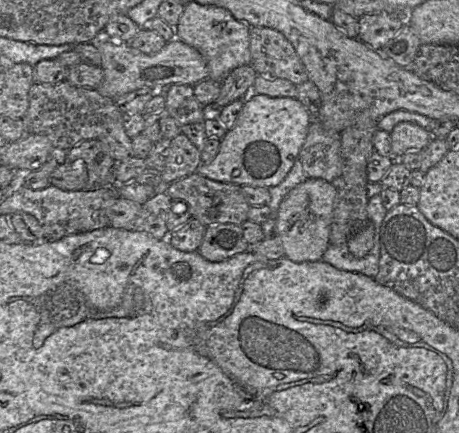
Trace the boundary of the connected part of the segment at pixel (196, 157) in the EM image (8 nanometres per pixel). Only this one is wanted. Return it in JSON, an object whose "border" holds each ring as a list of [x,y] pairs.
{"border":[[[181,132],[171,139],[161,180],[170,185],[195,173],[201,164],[201,151]]]}

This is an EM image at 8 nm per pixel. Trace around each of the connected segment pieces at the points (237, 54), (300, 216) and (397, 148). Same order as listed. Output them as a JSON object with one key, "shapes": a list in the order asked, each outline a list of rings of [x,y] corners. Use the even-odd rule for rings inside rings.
{"shapes":[[[[188,2],[176,25],[175,38],[197,49],[206,61],[208,78],[222,82],[233,69],[251,64],[249,28],[225,8]]],[[[308,178],[291,189],[282,199],[275,222],[274,233],[282,243],[289,260],[302,263],[322,259],[329,244],[330,226],[337,189],[324,179]]],[[[399,122],[390,132],[391,156],[399,158],[413,150],[424,150],[432,140],[429,131],[413,122]]]]}

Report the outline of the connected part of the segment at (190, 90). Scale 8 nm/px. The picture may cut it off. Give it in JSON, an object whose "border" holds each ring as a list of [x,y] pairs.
{"border":[[[171,84],[165,94],[168,115],[182,126],[204,122],[208,109],[198,102],[194,95],[194,86],[189,84]]]}

